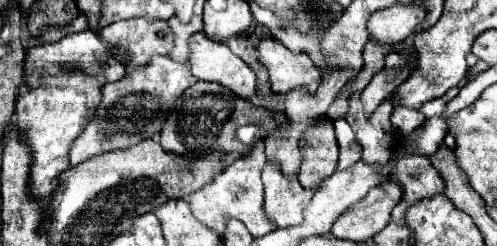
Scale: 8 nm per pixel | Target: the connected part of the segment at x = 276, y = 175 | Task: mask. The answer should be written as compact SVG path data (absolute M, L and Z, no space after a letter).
M266 165L262 173L264 181L264 211L266 219L278 225L300 225L304 221L304 209L310 203L314 191L304 189L298 181L288 181L276 165Z

